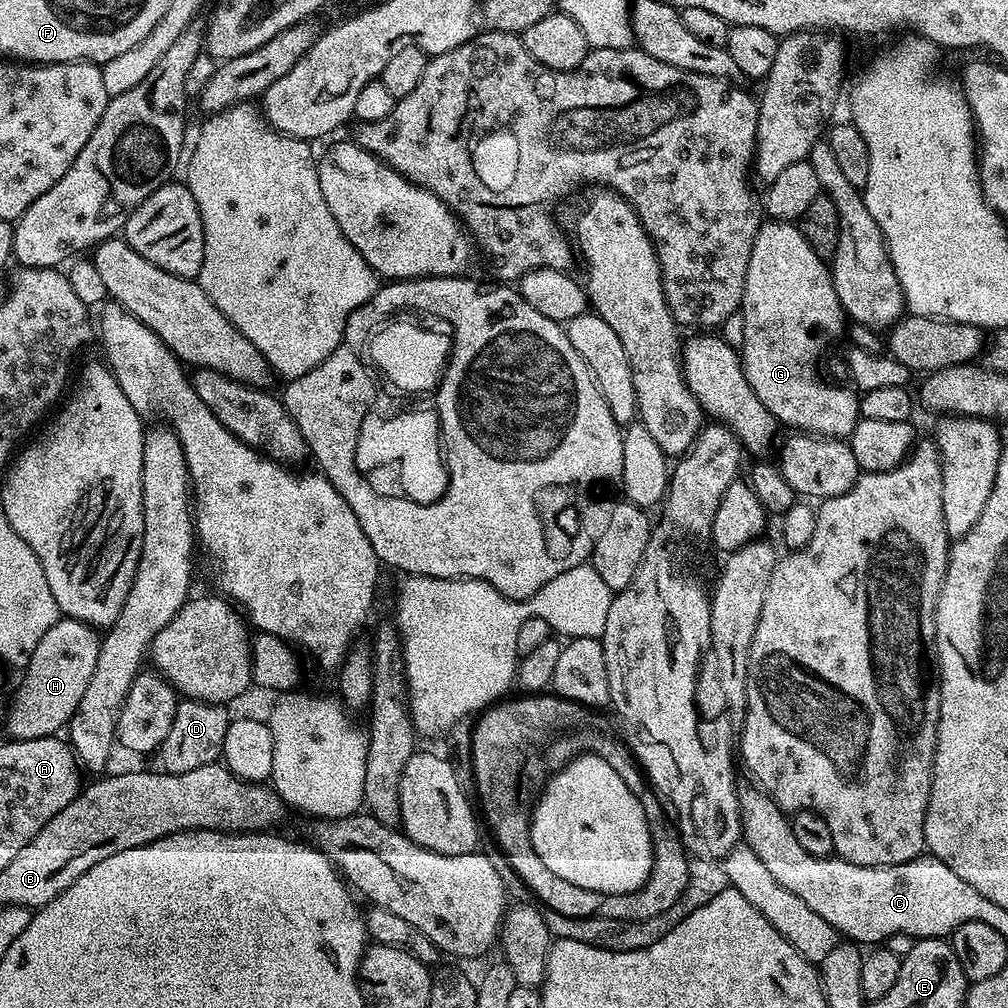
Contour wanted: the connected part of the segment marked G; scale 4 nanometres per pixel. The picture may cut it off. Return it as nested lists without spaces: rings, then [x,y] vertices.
[[[774,219],[761,223],[754,238],[754,250],[750,250],[750,266],[746,270],[744,297],[738,312],[745,318],[745,344],[738,350],[740,365],[744,368],[746,382],[750,382],[768,413],[781,425],[789,424],[792,430],[814,436],[851,437],[856,421],[861,419],[861,397],[848,388],[823,384],[816,377],[820,348],[846,332],[846,313],[838,302],[829,265],[814,254],[810,242],[806,242],[795,223]]]

